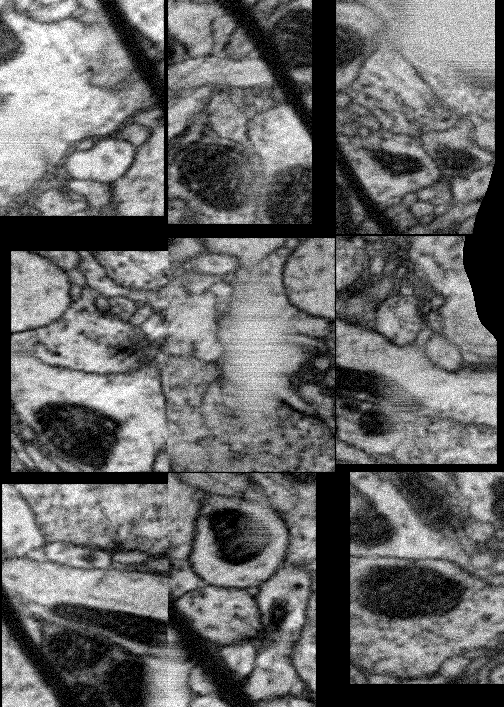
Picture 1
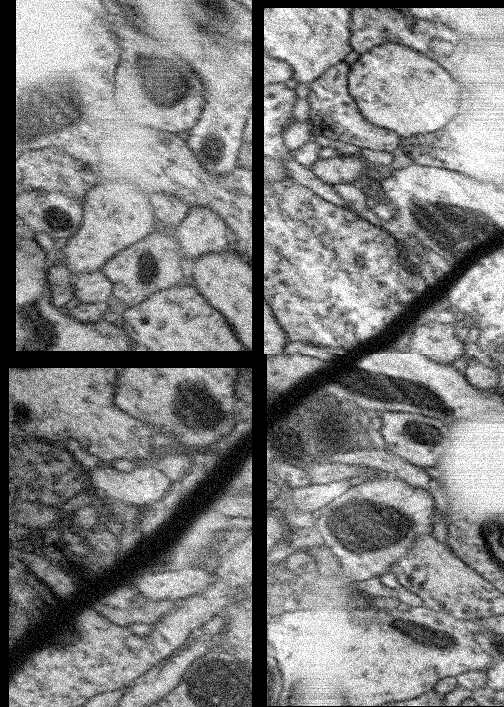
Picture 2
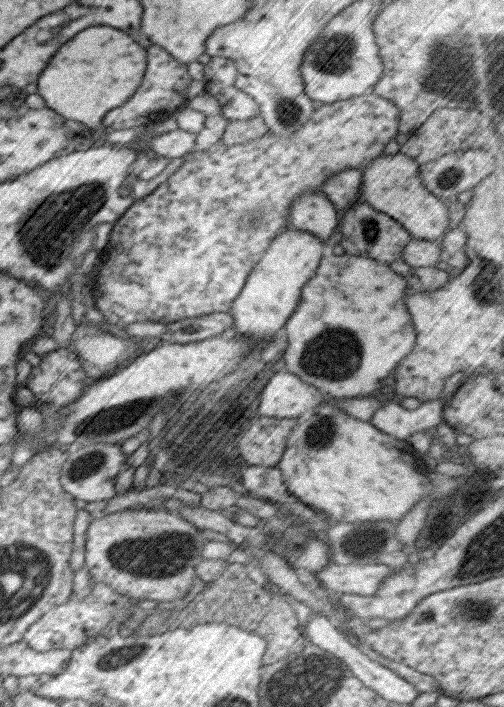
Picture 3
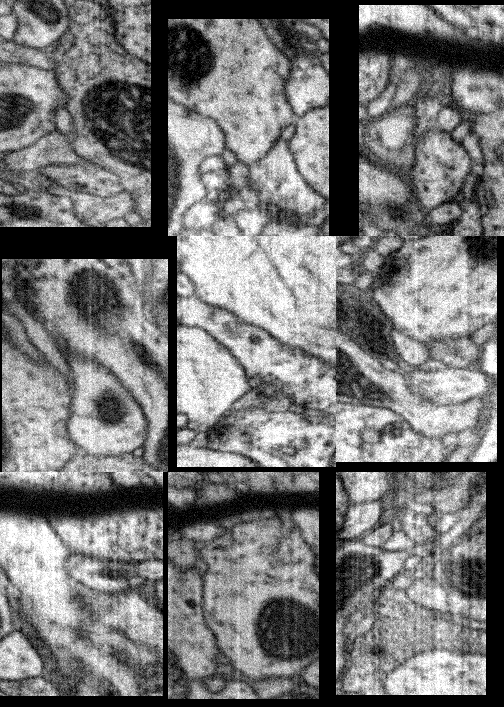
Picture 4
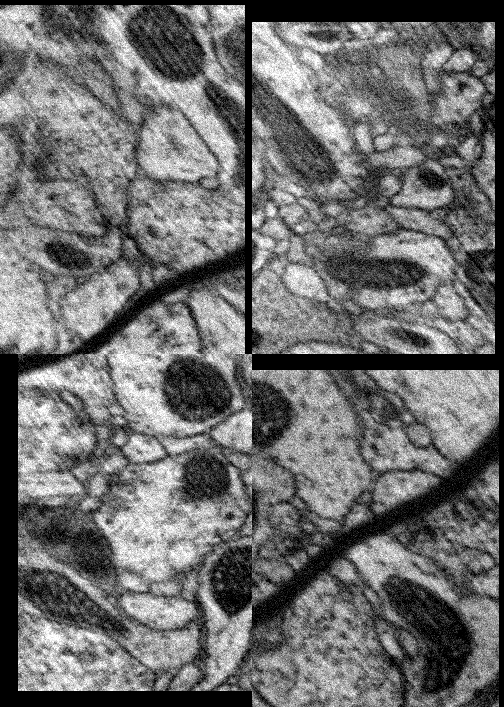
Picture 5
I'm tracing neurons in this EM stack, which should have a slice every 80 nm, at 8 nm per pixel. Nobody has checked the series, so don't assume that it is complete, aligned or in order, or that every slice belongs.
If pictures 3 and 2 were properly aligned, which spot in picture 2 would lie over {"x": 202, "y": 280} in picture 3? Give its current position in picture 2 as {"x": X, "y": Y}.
{"x": 320, "y": 311}

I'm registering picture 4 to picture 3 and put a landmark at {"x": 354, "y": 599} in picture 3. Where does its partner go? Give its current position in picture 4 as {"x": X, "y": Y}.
{"x": 468, "y": 405}

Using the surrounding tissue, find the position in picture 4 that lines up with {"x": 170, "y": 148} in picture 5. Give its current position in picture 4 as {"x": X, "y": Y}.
{"x": 105, "y": 419}

